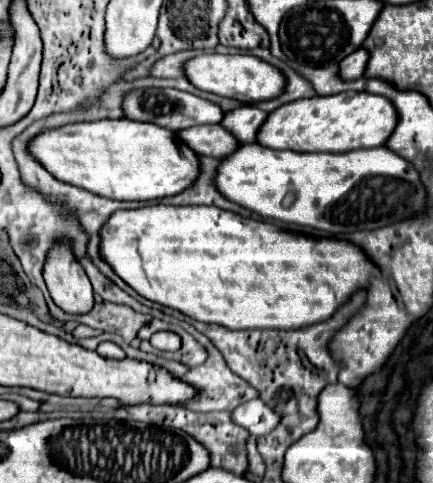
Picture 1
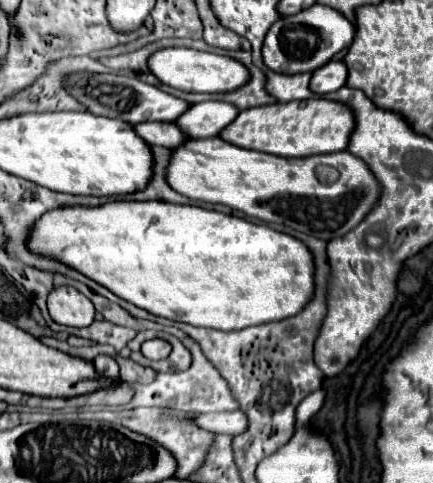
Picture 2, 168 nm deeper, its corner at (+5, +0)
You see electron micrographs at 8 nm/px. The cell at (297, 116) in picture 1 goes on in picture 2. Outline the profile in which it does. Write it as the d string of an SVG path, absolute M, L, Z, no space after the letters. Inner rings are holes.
M308 98L300 102L274 102L250 110L242 110L230 128L222 128L222 140L246 148L258 150L282 158L304 158L314 154L340 152L348 146L348 136L354 130L354 116L346 104Z

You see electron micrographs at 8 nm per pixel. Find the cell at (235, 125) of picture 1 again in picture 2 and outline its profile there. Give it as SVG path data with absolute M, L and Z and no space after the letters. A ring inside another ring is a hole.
M198 102L190 104L184 116L178 116L178 128L188 134L188 138L210 138L218 136L222 128L226 128L238 110L228 102Z

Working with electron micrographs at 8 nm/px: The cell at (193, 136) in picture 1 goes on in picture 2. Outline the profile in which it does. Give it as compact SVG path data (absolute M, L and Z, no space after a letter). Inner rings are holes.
M150 122L150 124L134 124L132 128L134 128L134 132L138 132L138 136L142 136L142 140L146 140L148 144L158 144L158 146L164 146L164 148L176 148L176 146L180 146L184 140L188 140L188 136L182 134L176 124Z

